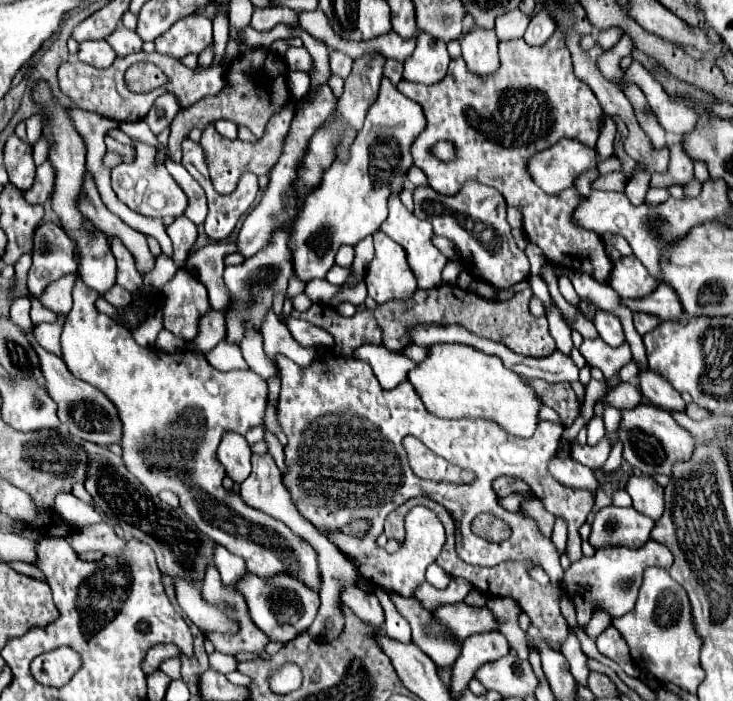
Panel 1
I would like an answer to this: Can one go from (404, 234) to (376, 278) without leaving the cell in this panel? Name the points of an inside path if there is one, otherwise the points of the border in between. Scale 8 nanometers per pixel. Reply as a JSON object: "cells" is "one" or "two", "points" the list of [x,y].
{"cells":"two","points":[[380,231],[384,232],[390,239],[398,242],[405,249],[409,266],[417,277],[417,288]]}

